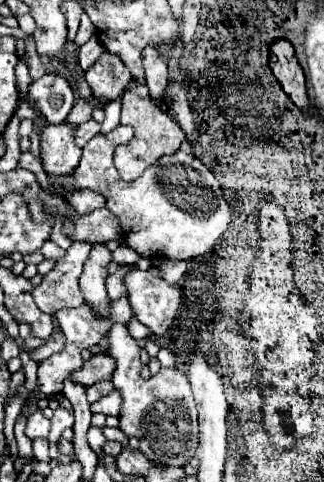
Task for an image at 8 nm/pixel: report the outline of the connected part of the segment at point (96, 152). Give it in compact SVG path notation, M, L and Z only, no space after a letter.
M119 125L115 131L107 135L95 135L83 147L81 163L71 175L75 189L99 191L107 199L105 207L111 209L113 215L119 219L123 241L131 249L135 249L141 257L147 257L147 259L149 257L175 257L175 259L185 259L187 263L193 263L195 259L201 259L201 257L205 259L207 253L211 253L215 245L219 245L219 241L227 235L227 223L231 223L231 207L227 207L227 199L223 199L223 183L215 179L209 167L205 167L195 155L181 149L175 151L173 155L161 157L155 165L147 167L141 179L123 181L113 165L113 151L118 145L129 142L133 134L132 127Z

